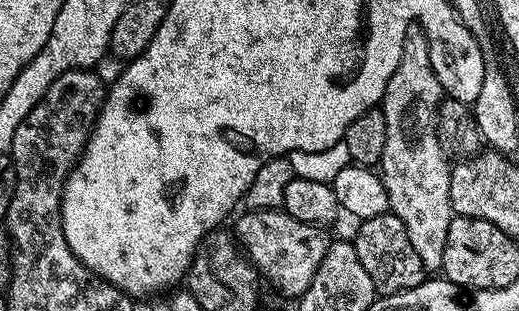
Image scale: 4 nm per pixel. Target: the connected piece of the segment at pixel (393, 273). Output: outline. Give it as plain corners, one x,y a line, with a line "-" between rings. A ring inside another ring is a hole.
394,213
379,214
373,218
365,218
354,235
358,260
362,260
362,268
374,280
377,295
400,294
403,290
414,288
426,280
426,271
422,260
418,260
418,252
414,252
414,244
410,244
410,236
406,236
406,226

